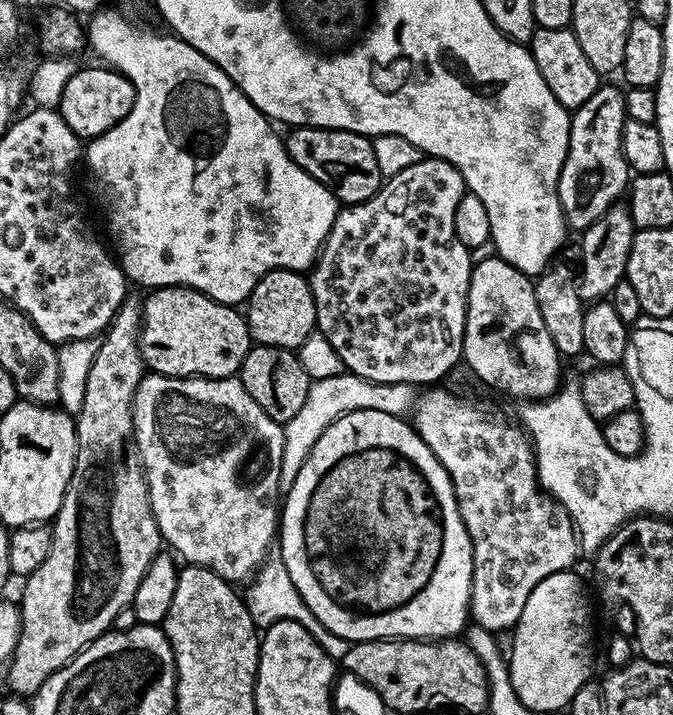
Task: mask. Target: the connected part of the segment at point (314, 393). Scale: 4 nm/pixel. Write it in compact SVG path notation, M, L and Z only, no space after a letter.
M347 370L334 378L312 381L302 410L298 410L298 414L294 414L294 418L290 418L288 423L283 425L284 445L282 446L282 466L280 467L281 489L287 490L294 482L294 478L298 478L298 470L302 470L302 462L306 462L314 442L326 430L326 426L330 426L338 418L342 418L354 410L382 410L382 414L403 417L413 407L413 404L414 388L410 384L370 382L361 376L352 375Z

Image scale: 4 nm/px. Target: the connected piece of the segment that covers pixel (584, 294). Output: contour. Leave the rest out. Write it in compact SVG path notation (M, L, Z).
M627 203L611 204L602 214L602 218L595 220L591 226L583 229L580 240L580 272L578 268L578 287L580 299L585 302L595 302L611 297L614 286L625 279L630 258L630 246L634 242L638 229L634 226L632 215Z

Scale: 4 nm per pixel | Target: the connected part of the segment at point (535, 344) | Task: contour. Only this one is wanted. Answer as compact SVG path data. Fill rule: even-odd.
M499 258L473 267L462 360L484 383L526 402L548 399L561 385L562 357L542 322L535 283Z

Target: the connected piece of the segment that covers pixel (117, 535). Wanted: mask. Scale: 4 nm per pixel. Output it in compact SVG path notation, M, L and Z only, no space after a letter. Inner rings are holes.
M125 299L116 312L115 320L103 333L94 366L90 366L90 374L86 378L82 410L74 416L76 468L72 471L60 513L51 525L50 554L46 554L46 562L42 562L42 566L23 581L24 597L18 600L20 630L26 630L28 624L30 630L46 628L48 634L52 632L52 664L59 668L71 662L91 640L97 640L112 628L116 615L131 605L134 590L138 590L138 582L142 582L142 574L146 574L152 559L162 552L162 537L150 506L148 484L140 466L140 454L132 439L132 403L140 380L146 375L138 339L141 315L141 301Z

